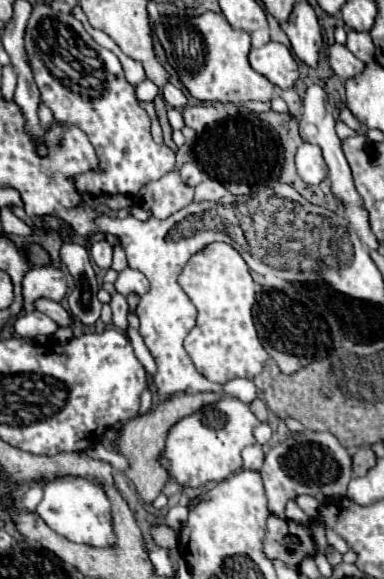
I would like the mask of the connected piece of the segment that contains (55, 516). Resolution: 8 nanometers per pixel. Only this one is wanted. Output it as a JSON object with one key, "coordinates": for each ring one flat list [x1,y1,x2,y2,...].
{"coordinates":[[69,478,69,480,53,480,45,484,45,496,35,510,45,524,57,534,65,536,77,544,89,544,95,548,113,548,117,544,117,536,113,532,113,516,111,502,101,484,95,484,85,478]]}

